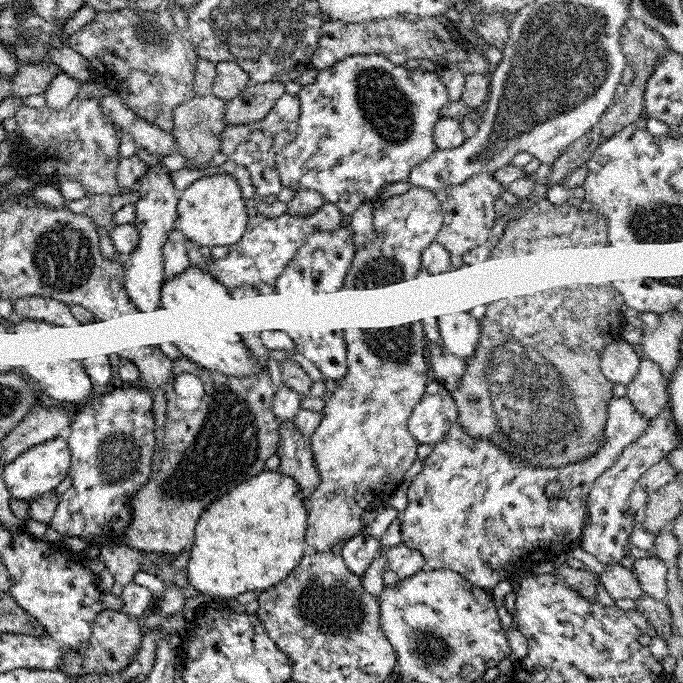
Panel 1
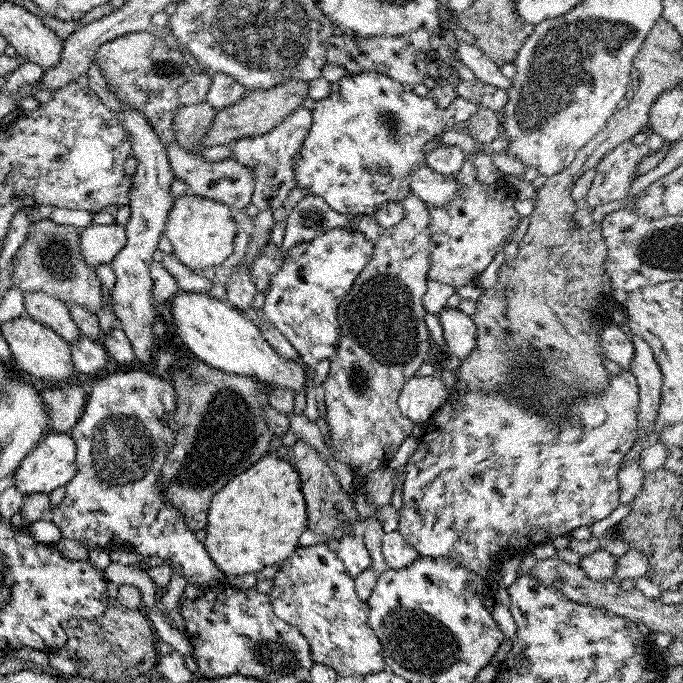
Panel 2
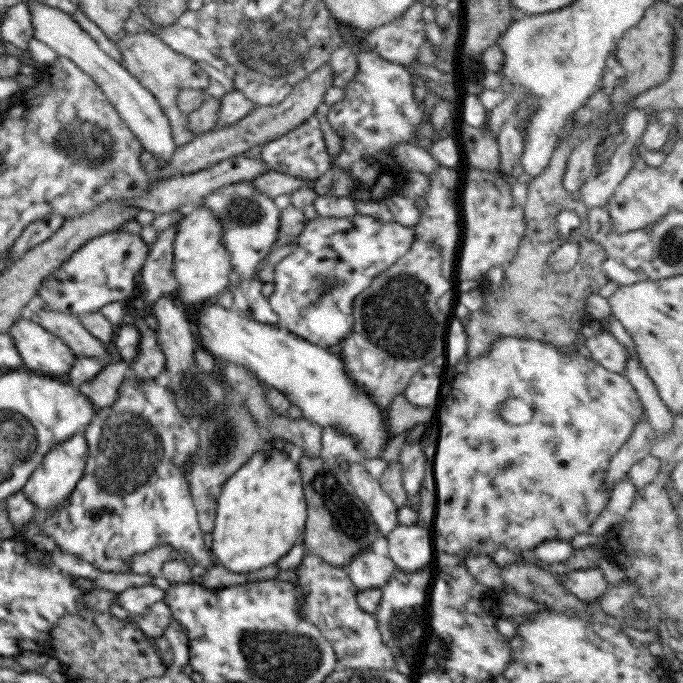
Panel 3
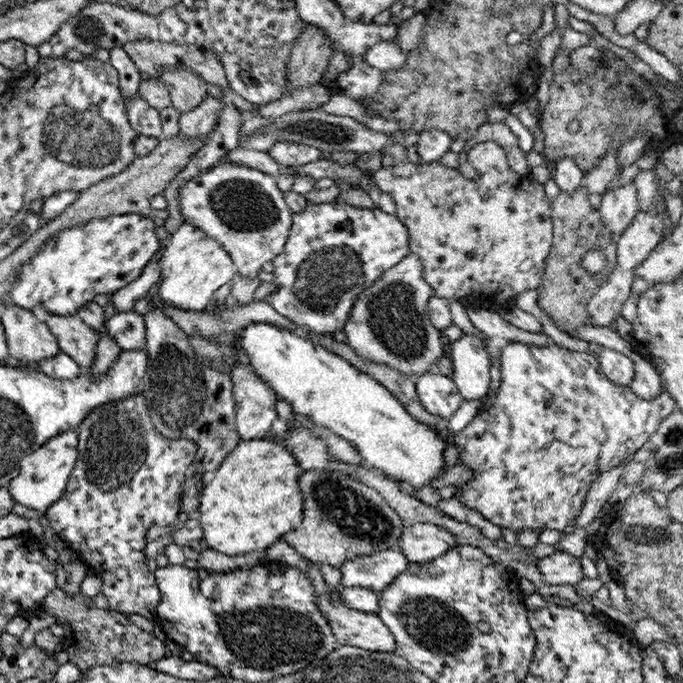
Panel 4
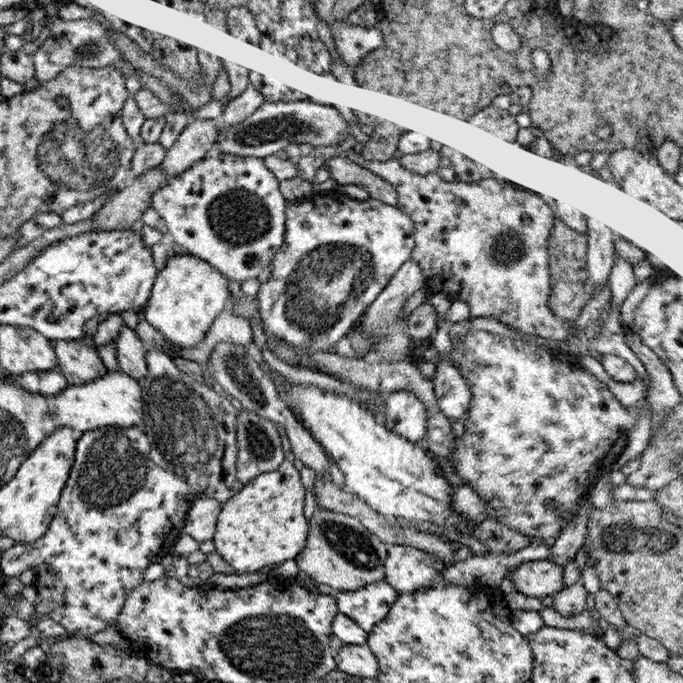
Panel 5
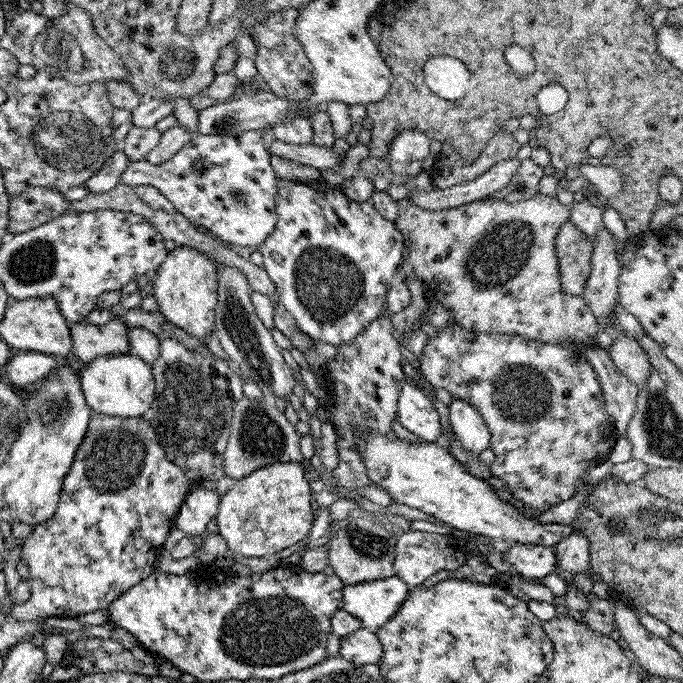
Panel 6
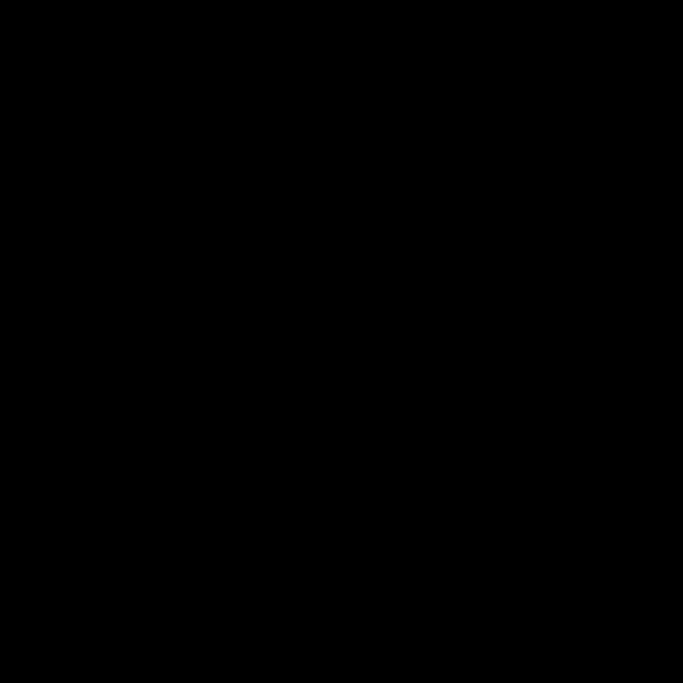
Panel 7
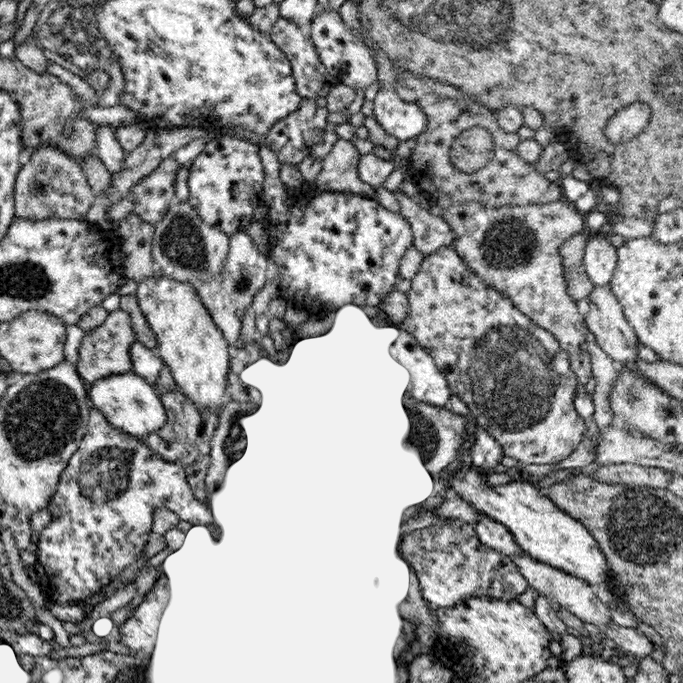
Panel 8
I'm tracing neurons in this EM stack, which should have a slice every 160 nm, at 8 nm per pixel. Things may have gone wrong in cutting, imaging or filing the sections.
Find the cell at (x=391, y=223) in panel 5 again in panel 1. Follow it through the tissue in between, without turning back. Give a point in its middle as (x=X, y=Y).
(x=309, y=287)

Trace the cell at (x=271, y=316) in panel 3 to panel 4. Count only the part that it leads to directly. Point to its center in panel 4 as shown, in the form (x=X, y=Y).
(x=238, y=205)

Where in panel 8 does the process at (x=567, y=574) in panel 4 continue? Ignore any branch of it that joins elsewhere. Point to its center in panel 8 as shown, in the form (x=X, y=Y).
(x=493, y=535)

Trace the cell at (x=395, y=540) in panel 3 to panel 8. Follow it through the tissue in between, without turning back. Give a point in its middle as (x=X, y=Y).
(x=451, y=564)

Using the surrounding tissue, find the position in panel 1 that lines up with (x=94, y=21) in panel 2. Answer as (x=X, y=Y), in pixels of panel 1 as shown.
(x=95, y=2)

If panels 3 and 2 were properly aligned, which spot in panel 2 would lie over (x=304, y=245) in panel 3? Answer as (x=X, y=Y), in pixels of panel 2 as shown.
(x=289, y=250)

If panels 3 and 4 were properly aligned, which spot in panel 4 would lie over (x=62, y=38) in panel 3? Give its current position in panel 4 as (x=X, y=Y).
(x=59, y=34)

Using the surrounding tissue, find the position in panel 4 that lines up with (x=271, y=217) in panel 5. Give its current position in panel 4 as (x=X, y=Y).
(x=277, y=209)

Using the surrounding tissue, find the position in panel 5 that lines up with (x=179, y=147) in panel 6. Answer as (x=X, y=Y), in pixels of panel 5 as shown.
(x=185, y=163)

